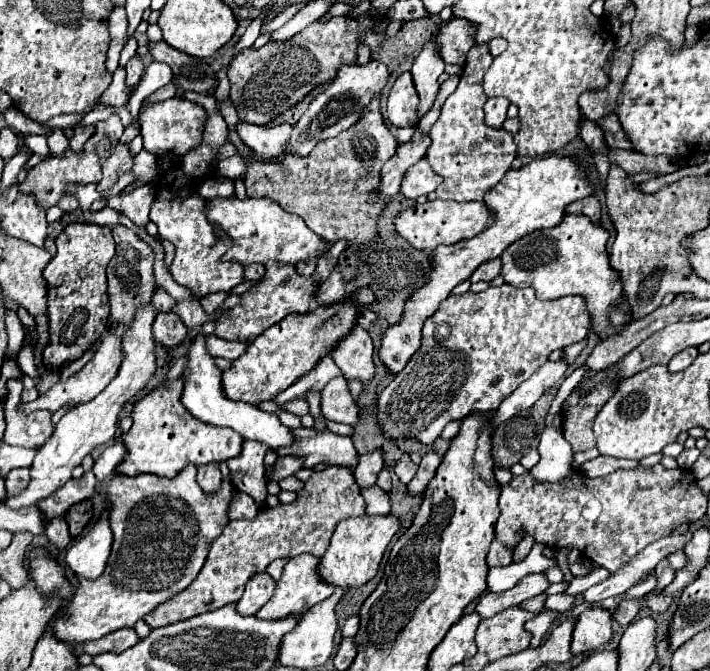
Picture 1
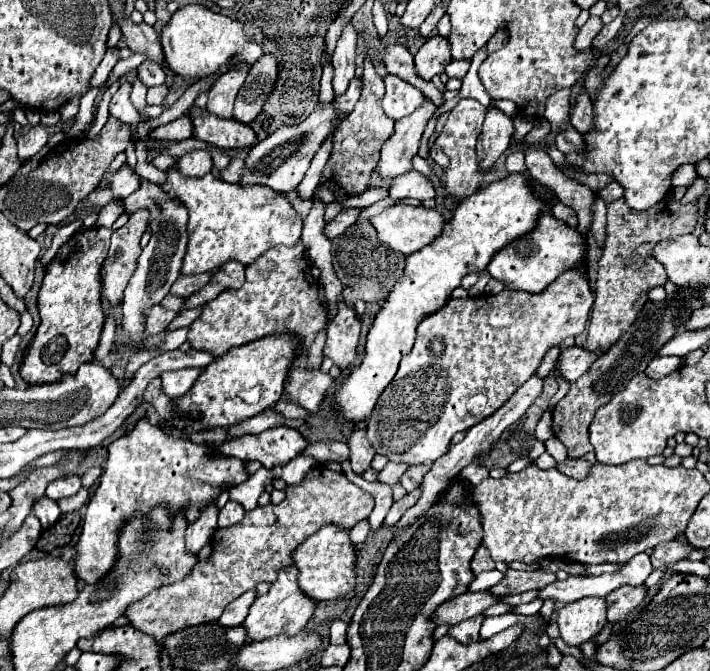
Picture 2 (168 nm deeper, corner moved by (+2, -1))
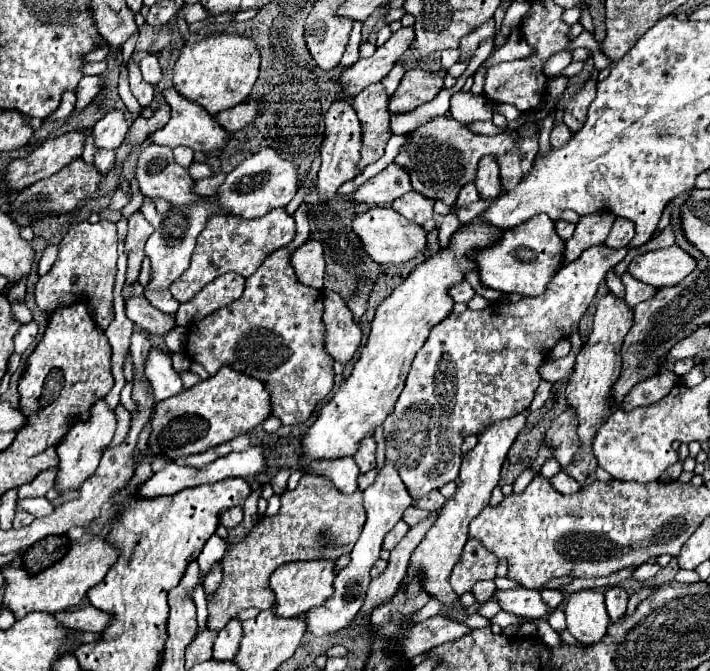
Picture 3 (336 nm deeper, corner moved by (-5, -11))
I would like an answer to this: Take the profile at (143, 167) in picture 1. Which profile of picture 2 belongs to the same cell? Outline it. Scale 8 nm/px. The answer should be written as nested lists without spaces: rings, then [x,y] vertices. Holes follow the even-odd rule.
[[[160,154],[158,158],[154,158],[154,160],[152,160],[152,164],[154,164],[156,168],[160,168],[160,170],[166,170],[166,168],[176,166],[176,164],[178,164],[178,160],[180,160],[180,158],[176,158],[176,156],[170,156],[170,154]]]

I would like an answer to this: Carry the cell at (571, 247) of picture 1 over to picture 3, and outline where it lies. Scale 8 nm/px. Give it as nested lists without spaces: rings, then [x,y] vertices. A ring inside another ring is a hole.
[[[547,214],[533,216],[527,224],[511,228],[503,234],[499,244],[489,250],[479,250],[473,254],[481,282],[499,292],[515,292],[519,296],[541,296],[547,284],[563,266],[565,242],[555,232],[555,222]]]

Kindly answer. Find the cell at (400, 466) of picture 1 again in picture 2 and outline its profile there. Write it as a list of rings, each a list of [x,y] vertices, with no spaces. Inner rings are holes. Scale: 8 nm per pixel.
[[[410,466],[410,468],[406,470],[406,474],[400,478],[400,484],[402,484],[408,492],[412,492],[412,490],[416,490],[416,488],[422,484],[424,474],[426,474],[424,466]]]

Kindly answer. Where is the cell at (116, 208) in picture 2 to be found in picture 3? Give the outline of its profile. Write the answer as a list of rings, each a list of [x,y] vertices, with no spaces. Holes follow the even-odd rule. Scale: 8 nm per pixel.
[[[99,220],[97,224],[73,222],[71,230],[61,240],[59,258],[53,268],[39,278],[35,288],[35,300],[41,310],[53,312],[59,304],[69,304],[77,296],[87,296],[89,306],[95,312],[95,320],[101,328],[107,328],[113,314],[113,282],[117,274],[117,228],[111,220]]]

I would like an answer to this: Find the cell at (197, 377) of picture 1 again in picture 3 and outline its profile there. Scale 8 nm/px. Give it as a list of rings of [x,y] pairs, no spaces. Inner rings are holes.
[[[151,348],[149,356],[147,356],[145,374],[153,386],[157,402],[183,392],[183,382],[181,382],[179,374],[173,370],[169,356],[163,354],[159,348]]]

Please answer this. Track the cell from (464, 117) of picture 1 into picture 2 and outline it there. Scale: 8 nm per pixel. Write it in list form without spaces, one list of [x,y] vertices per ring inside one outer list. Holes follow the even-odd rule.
[[[464,98],[452,108],[448,122],[444,124],[444,130],[436,138],[436,144],[450,158],[450,168],[444,170],[446,172],[446,192],[458,200],[464,200],[468,194],[476,192],[484,178],[484,174],[478,170],[478,162],[476,162],[476,138],[482,132],[484,116],[486,116],[486,108],[480,102],[476,102],[472,98]]]

